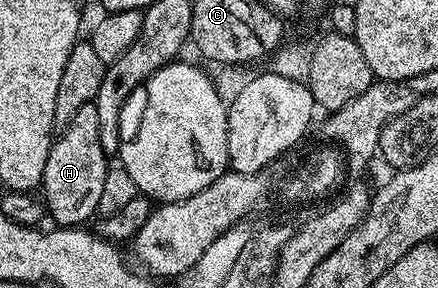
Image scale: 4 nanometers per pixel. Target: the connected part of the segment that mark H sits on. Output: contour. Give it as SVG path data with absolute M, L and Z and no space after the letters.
M95 103L81 106L70 126L66 126L53 139L50 146L50 154L46 158L46 170L44 171L44 183L42 185L42 199L46 205L46 212L49 217L53 216L55 223L60 226L84 226L88 219L99 213L98 201L102 198L102 185L106 182L106 174L110 167L110 158L102 150L100 131L98 130L98 110Z

